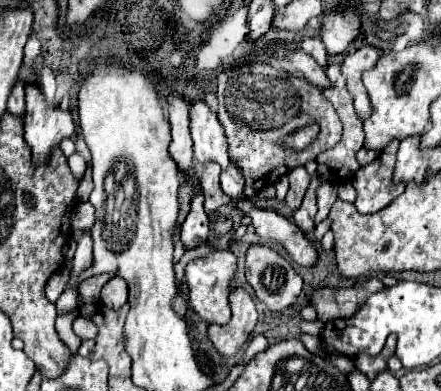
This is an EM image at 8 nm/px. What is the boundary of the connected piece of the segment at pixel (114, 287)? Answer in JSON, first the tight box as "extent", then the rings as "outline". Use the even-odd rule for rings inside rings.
{"extent":[101,276,127,310],"outline":[[[119,276],[111,278],[101,290],[101,304],[119,310],[127,302],[127,284]]]}

